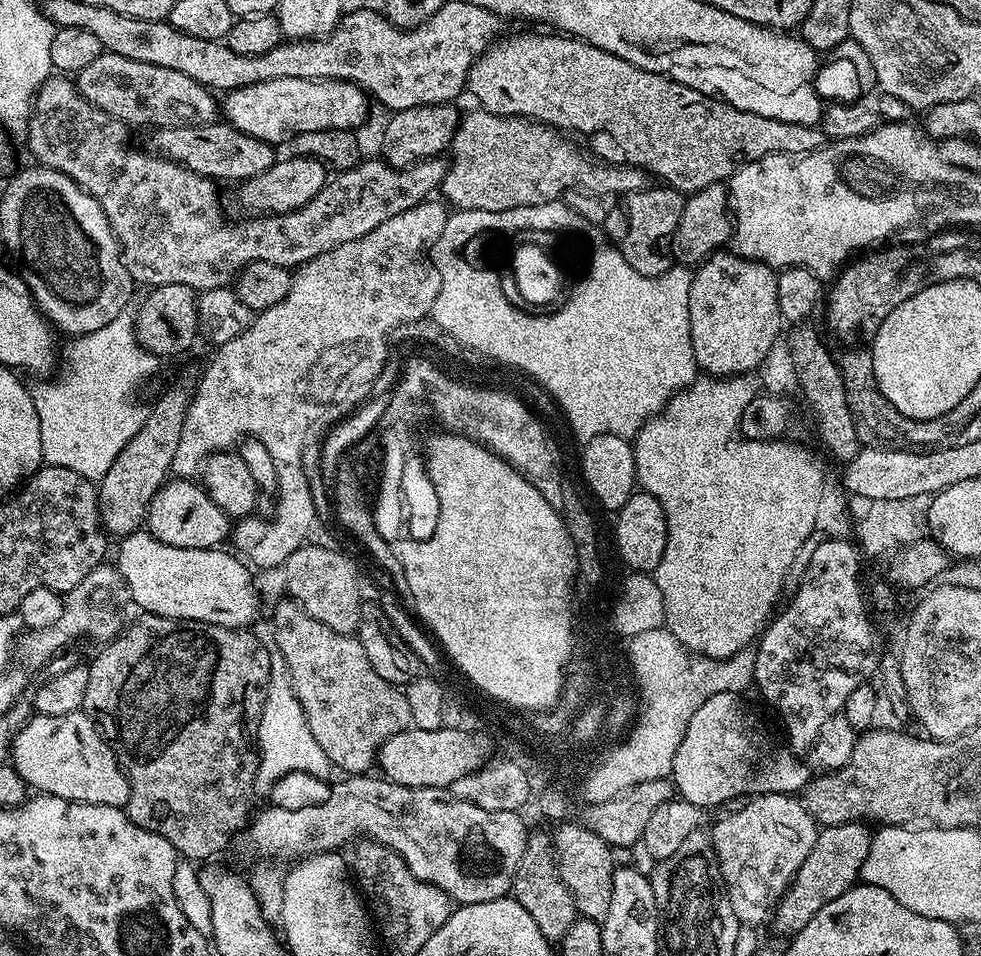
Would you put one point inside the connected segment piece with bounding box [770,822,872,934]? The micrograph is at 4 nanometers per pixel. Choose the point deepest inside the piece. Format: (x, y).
(834, 866)

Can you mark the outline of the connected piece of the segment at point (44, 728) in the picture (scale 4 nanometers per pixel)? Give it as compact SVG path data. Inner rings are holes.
M83 710L61 716L33 715L12 740L10 764L25 785L40 794L115 808L124 808L130 798L128 779L116 761L112 745Z

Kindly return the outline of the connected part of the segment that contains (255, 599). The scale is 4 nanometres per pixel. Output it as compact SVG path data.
M147 530L132 532L123 537L119 544L120 553L116 556L114 568L124 579L131 603L133 600L140 607L141 613L194 624L217 624L227 628L247 629L255 622L256 615L260 612L260 596L256 593L255 582L252 581L253 569L239 555L231 551L224 552L223 547L166 546L166 542L158 542Z

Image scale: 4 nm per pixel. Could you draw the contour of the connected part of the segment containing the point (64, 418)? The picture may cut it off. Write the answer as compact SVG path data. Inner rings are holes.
M125 310L114 318L114 322L106 322L102 330L94 330L85 336L77 336L72 344L63 345L62 359L58 364L60 384L40 384L31 389L34 408L41 422L42 456L45 465L62 466L66 470L74 470L86 479L99 482L114 466L114 460L130 438L138 434L144 424L145 405L136 404L135 392L140 384L144 384L156 372L158 358L153 352L147 352L136 340L136 321L131 311Z

